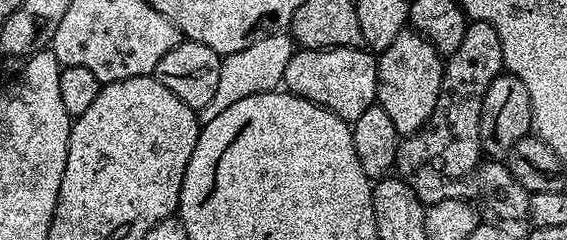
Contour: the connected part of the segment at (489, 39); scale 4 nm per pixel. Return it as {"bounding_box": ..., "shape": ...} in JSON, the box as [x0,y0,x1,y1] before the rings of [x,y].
{"bounding_box":[397,21,503,207],"shape":[[[470,21],[460,47],[451,57],[445,58],[440,99],[436,99],[436,107],[428,123],[424,123],[424,127],[411,137],[401,138],[398,146],[397,176],[414,188],[423,205],[429,207],[444,199],[456,199],[457,197],[462,201],[469,201],[479,196],[478,168],[481,167],[484,160],[480,143],[480,115],[484,107],[484,95],[488,91],[488,83],[492,83],[492,79],[496,79],[503,69],[502,44],[500,35],[496,35],[496,27],[483,21]]]}

